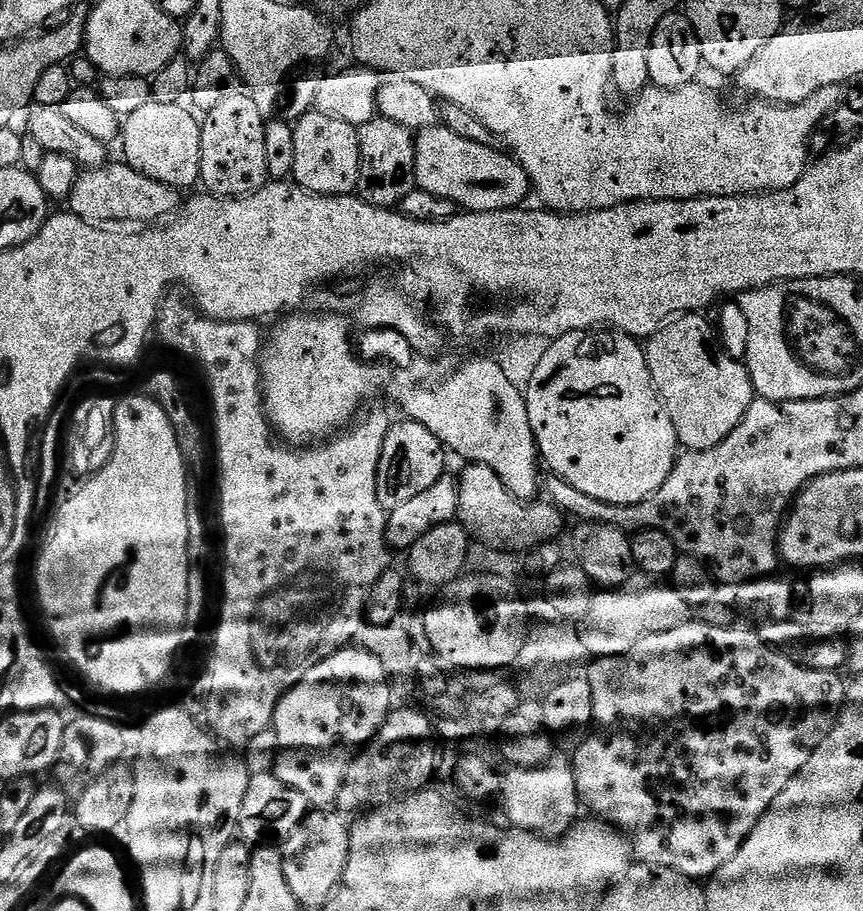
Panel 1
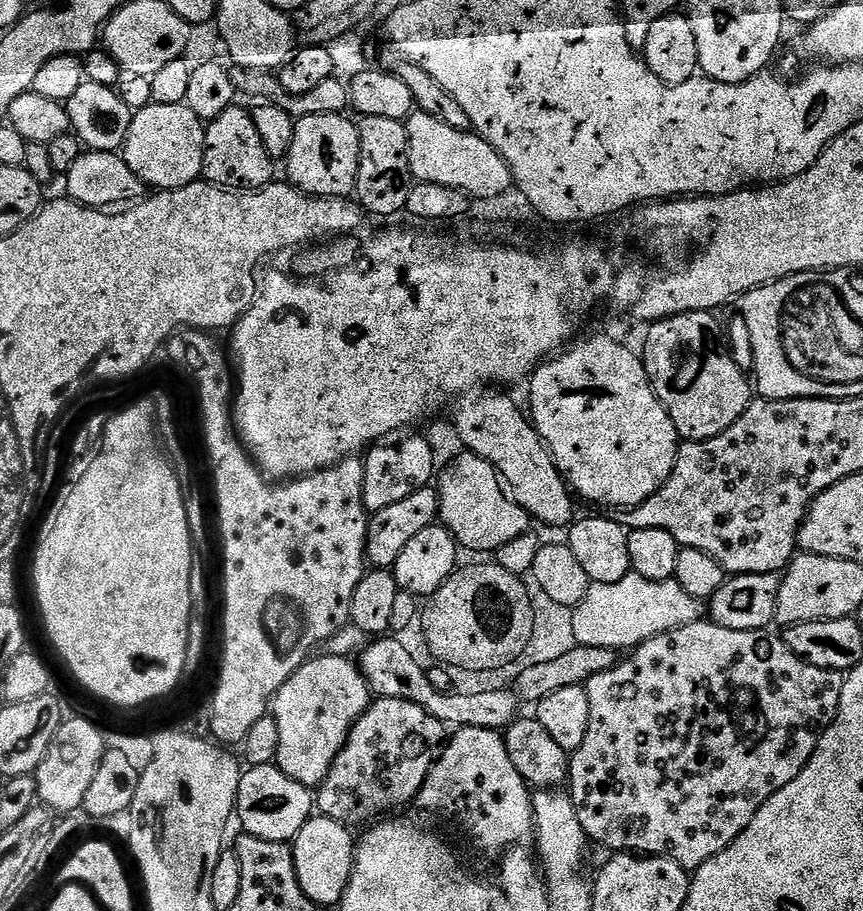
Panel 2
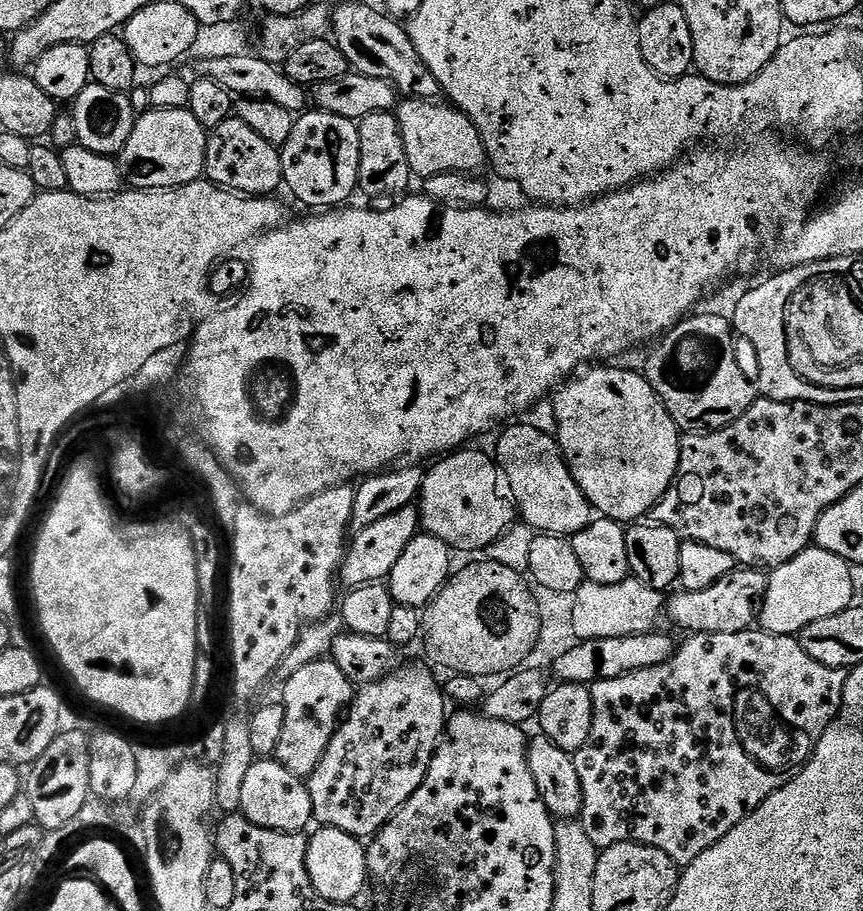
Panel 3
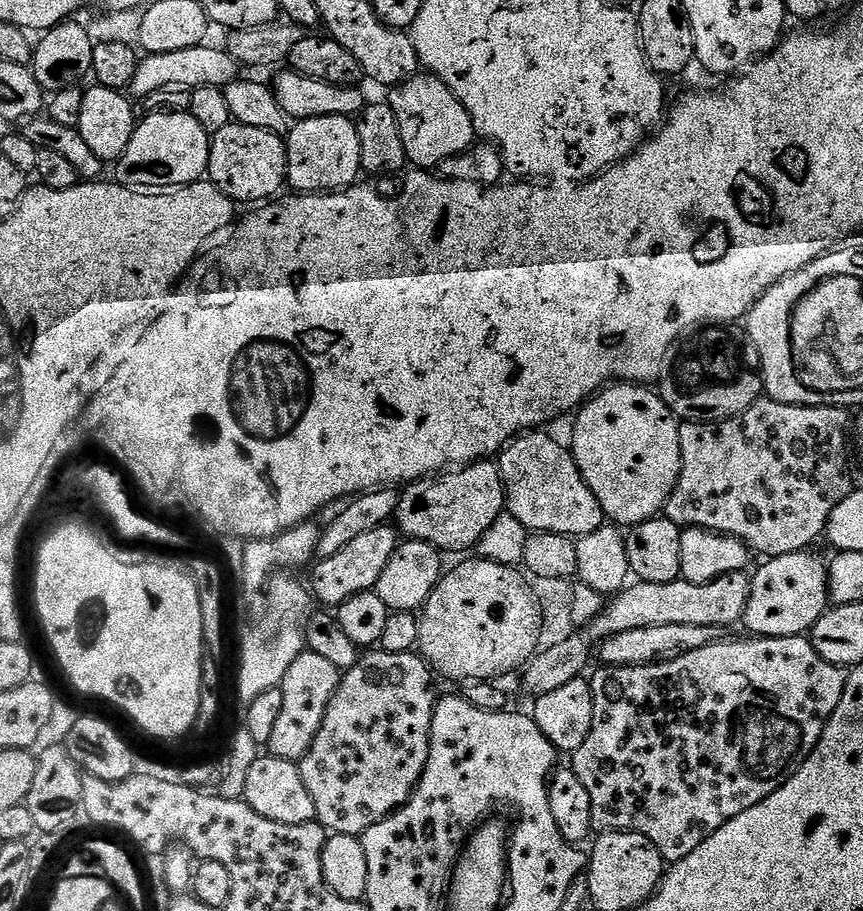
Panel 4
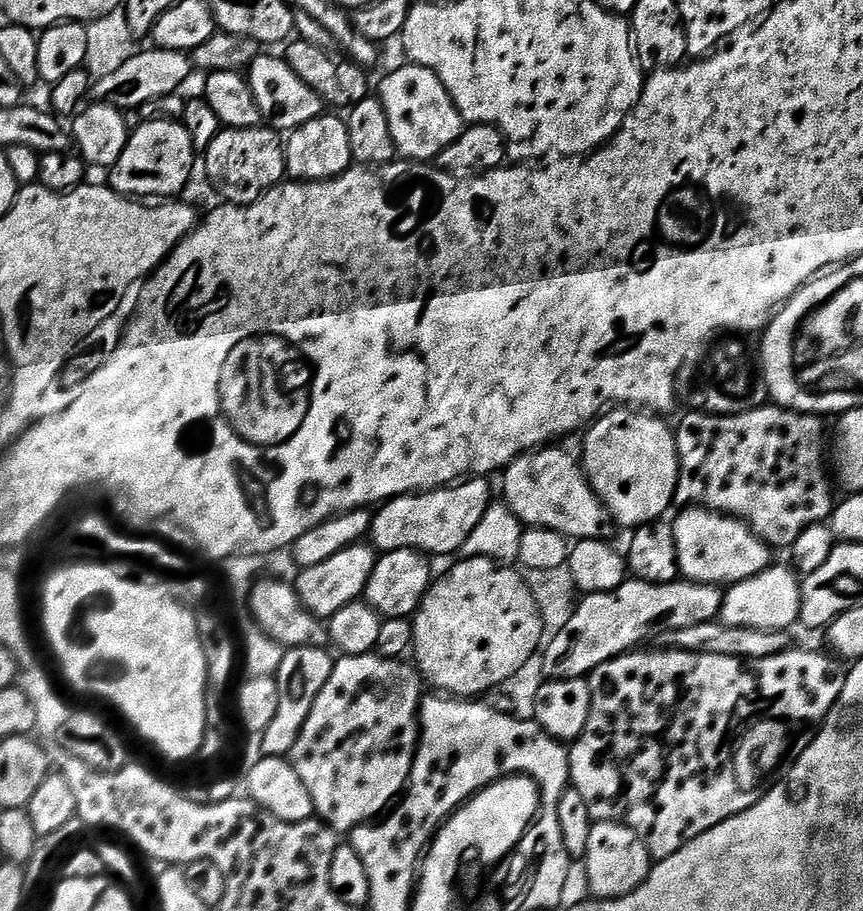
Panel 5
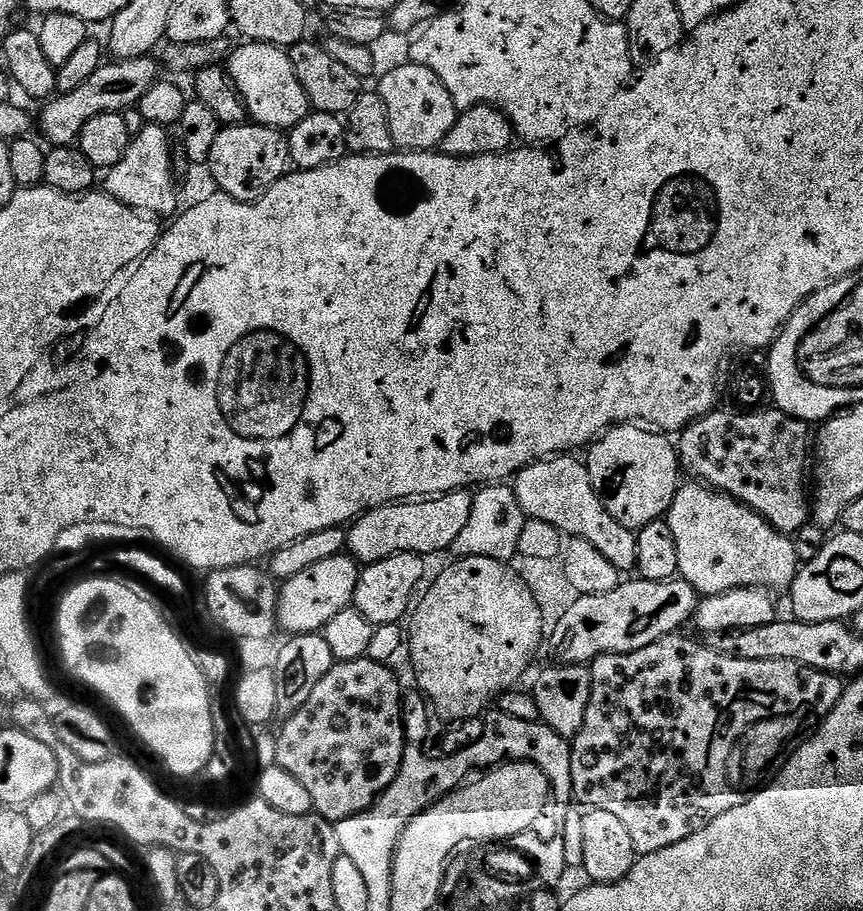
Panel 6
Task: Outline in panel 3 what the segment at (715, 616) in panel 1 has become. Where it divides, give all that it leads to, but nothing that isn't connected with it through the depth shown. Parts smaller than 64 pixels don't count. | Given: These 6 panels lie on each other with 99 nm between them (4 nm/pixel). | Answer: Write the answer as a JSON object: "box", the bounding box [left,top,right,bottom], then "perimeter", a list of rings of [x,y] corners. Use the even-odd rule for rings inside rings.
{"box":[574,578,666,640],"perimeter":[[[634,578],[614,582],[614,586],[598,586],[598,582],[583,582],[575,592],[574,634],[578,640],[594,638],[626,638],[626,634],[655,632],[666,608],[665,593],[644,588]],[[640,592],[644,601],[640,604]]]}

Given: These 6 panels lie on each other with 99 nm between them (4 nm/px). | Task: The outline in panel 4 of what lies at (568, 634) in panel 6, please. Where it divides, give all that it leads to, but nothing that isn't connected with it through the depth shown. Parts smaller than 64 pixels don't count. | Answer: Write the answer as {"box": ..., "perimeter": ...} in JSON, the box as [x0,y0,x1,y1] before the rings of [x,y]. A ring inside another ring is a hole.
{"box":[523,572,750,698],"perimeter":[[[731,572],[708,584],[691,584],[683,578],[669,584],[633,583],[605,603],[604,609],[587,630],[577,631],[552,650],[537,651],[523,673],[524,688],[529,697],[535,698],[550,694],[550,690],[558,690],[558,686],[566,686],[566,682],[581,679],[588,659],[591,656],[593,659],[594,642],[622,634],[622,630],[638,630],[638,626],[714,626],[727,629],[728,624],[735,620],[737,623],[743,617],[749,587],[750,580],[744,572]]]}

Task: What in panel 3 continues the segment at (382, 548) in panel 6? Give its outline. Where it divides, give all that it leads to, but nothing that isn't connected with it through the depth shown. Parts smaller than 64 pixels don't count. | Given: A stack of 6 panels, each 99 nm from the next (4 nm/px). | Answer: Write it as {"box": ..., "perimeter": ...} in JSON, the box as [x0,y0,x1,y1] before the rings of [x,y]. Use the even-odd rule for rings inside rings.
{"box":[418,446,518,553],"perimeter":[[[468,446],[433,464],[436,465],[424,472],[418,497],[421,529],[446,542],[457,553],[483,553],[512,527],[518,516],[513,501],[502,491],[502,473],[495,459],[489,453],[487,456],[484,452],[475,452]]]}

